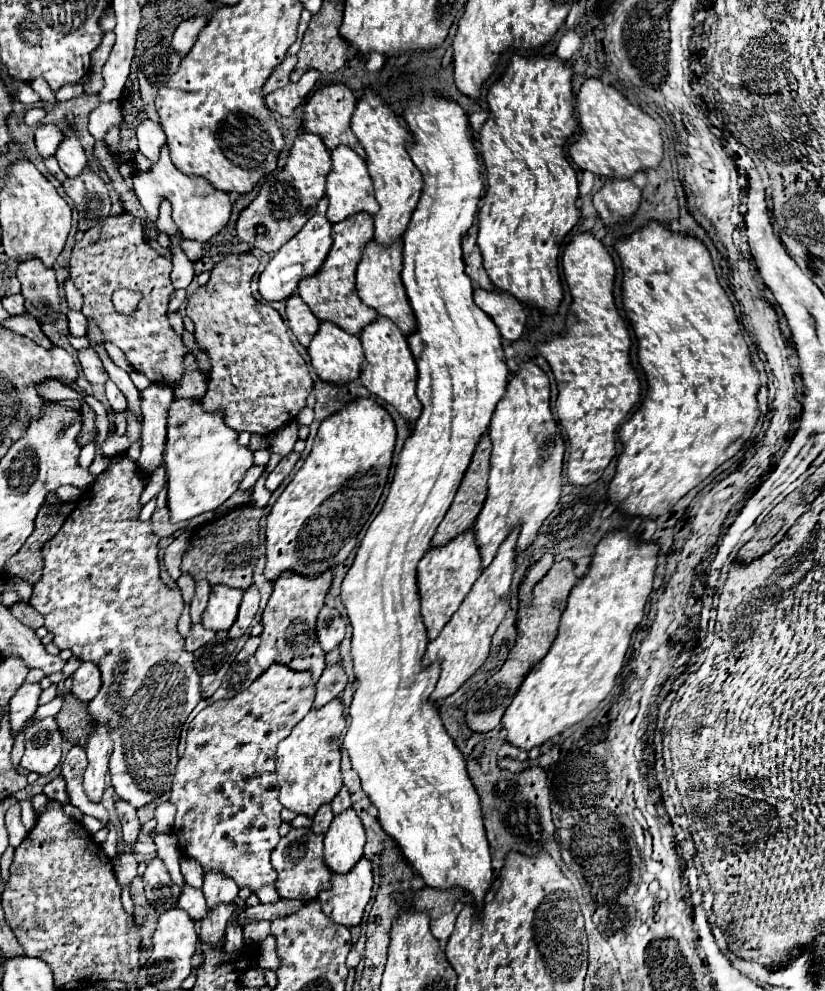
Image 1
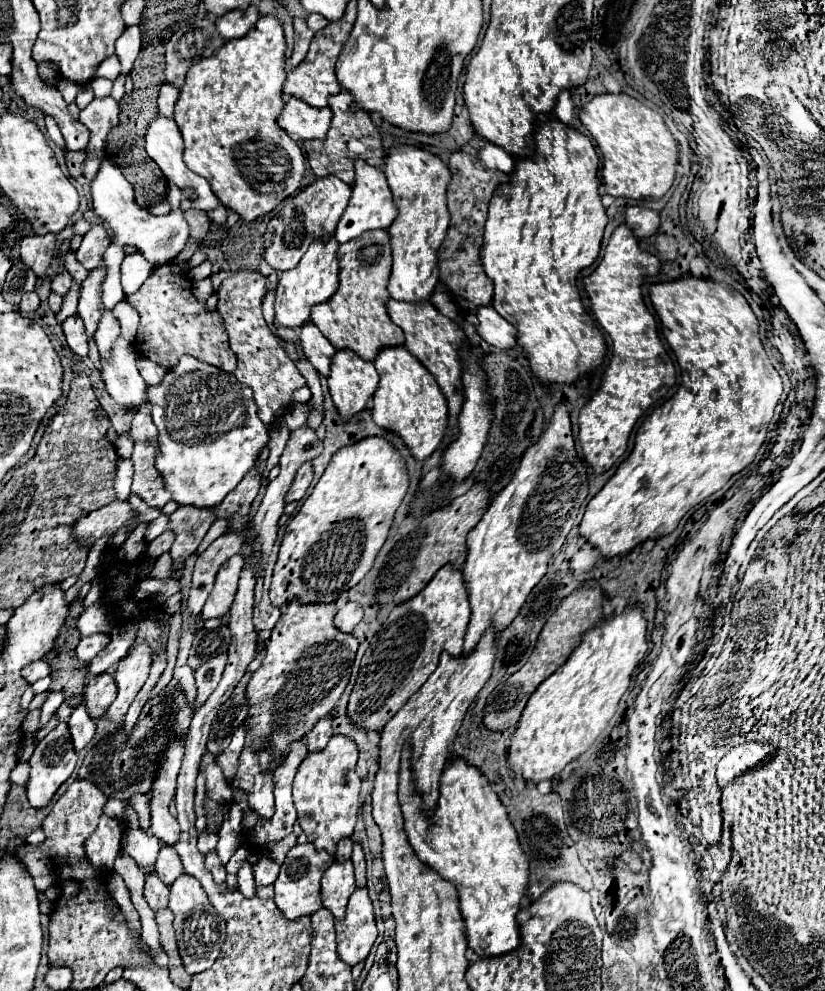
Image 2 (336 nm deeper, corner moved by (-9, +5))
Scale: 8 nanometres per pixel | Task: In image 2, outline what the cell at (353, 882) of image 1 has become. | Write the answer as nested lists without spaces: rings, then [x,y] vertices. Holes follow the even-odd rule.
[[[357,888],[347,904],[343,920],[335,920],[337,930],[337,954],[343,962],[355,966],[365,960],[375,938],[375,912],[367,888]]]

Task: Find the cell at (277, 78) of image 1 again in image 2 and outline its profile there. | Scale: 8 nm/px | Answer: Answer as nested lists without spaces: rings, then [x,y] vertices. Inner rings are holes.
[[[297,18],[293,24],[295,24],[295,48],[293,48],[293,56],[291,56],[291,66],[295,68],[307,56],[313,32],[307,28],[307,24],[305,24],[303,18]]]

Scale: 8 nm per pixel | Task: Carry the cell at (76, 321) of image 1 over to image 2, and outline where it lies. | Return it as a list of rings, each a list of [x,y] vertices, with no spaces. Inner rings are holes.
[[[61,270],[61,272],[55,276],[51,288],[53,288],[55,294],[59,294],[61,298],[65,298],[65,294],[69,294],[69,290],[71,290],[71,276],[69,276],[69,272],[67,272],[67,270]]]

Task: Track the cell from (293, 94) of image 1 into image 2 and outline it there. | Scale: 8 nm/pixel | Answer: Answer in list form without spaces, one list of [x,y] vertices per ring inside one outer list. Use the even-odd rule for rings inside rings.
[[[291,96],[285,102],[277,124],[289,134],[297,134],[301,140],[325,138],[327,128],[331,124],[331,108],[313,108],[303,100]]]

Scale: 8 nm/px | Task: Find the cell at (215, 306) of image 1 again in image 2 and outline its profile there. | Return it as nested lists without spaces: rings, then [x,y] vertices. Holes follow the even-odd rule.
[[[239,270],[225,278],[217,290],[217,312],[229,334],[229,346],[237,356],[237,370],[233,374],[237,380],[241,380],[241,384],[249,384],[257,404],[257,414],[261,416],[263,424],[271,428],[289,410],[293,392],[305,386],[307,380],[287,354],[285,342],[281,342],[263,320],[261,302],[265,296],[265,282],[267,280],[263,274],[251,270]]]

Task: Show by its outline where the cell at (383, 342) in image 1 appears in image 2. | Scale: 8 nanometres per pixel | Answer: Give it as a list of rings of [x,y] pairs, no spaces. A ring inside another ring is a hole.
[[[405,346],[381,348],[373,364],[381,378],[373,396],[373,420],[381,428],[397,432],[417,460],[429,458],[447,432],[447,400],[439,384],[435,382],[433,374],[417,358],[413,358]]]

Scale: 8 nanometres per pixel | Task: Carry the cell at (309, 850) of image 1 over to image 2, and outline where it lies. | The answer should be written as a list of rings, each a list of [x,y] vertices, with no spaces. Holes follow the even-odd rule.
[[[297,844],[295,848],[291,848],[287,852],[285,862],[281,864],[281,872],[275,880],[275,904],[277,908],[285,914],[285,918],[295,920],[299,916],[309,916],[311,912],[321,908],[321,876],[325,872],[325,868],[329,868],[329,864],[333,862],[333,856],[329,856],[327,852],[317,852],[313,848],[313,844]]]

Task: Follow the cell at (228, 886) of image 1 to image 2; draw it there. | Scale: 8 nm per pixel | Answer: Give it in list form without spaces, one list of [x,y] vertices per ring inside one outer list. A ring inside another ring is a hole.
[[[201,832],[199,834],[199,852],[203,856],[207,856],[209,852],[215,852],[217,850],[217,840],[219,840],[219,836],[215,832]]]

